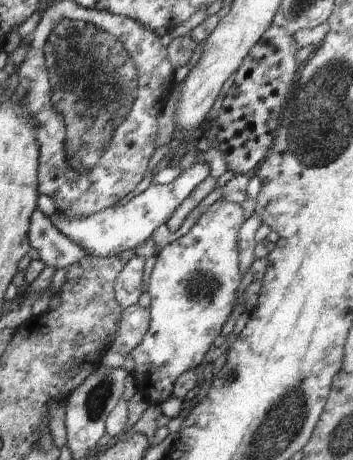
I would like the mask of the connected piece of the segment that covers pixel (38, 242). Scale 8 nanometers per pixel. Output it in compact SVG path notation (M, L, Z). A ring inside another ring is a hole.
M38 208L32 213L28 238L29 245L38 250L39 260L56 270L88 256L81 246L64 236Z

